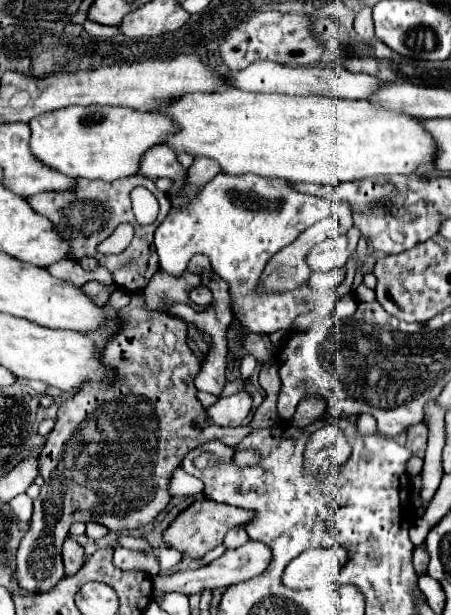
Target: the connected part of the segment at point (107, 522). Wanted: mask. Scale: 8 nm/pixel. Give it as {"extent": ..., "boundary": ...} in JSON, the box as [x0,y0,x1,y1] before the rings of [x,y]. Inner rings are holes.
{"extent":[17,293,281,593],"boundary":[[[143,293],[131,295],[131,303],[119,311],[119,319],[119,333],[109,339],[107,347],[99,355],[101,363],[117,373],[117,379],[111,385],[89,381],[71,399],[67,399],[59,407],[55,427],[49,433],[49,439],[43,445],[39,457],[39,469],[45,485],[41,487],[41,495],[35,501],[31,527],[17,551],[17,579],[21,589],[29,593],[49,593],[53,585],[57,585],[61,577],[65,577],[61,547],[71,523],[95,519],[115,533],[147,525],[167,507],[167,485],[171,473],[181,465],[189,449],[199,447],[211,439],[219,439],[225,445],[233,447],[241,443],[253,431],[253,427],[271,427],[279,421],[275,409],[277,393],[281,389],[277,363],[265,363],[261,367],[261,387],[267,395],[265,401],[257,407],[255,419],[247,427],[213,427],[213,423],[209,423],[209,419],[205,417],[203,405],[195,397],[197,389],[193,385],[193,379],[201,369],[201,359],[197,359],[187,347],[187,323],[179,317],[171,317],[169,313],[149,309],[145,311]]]}

